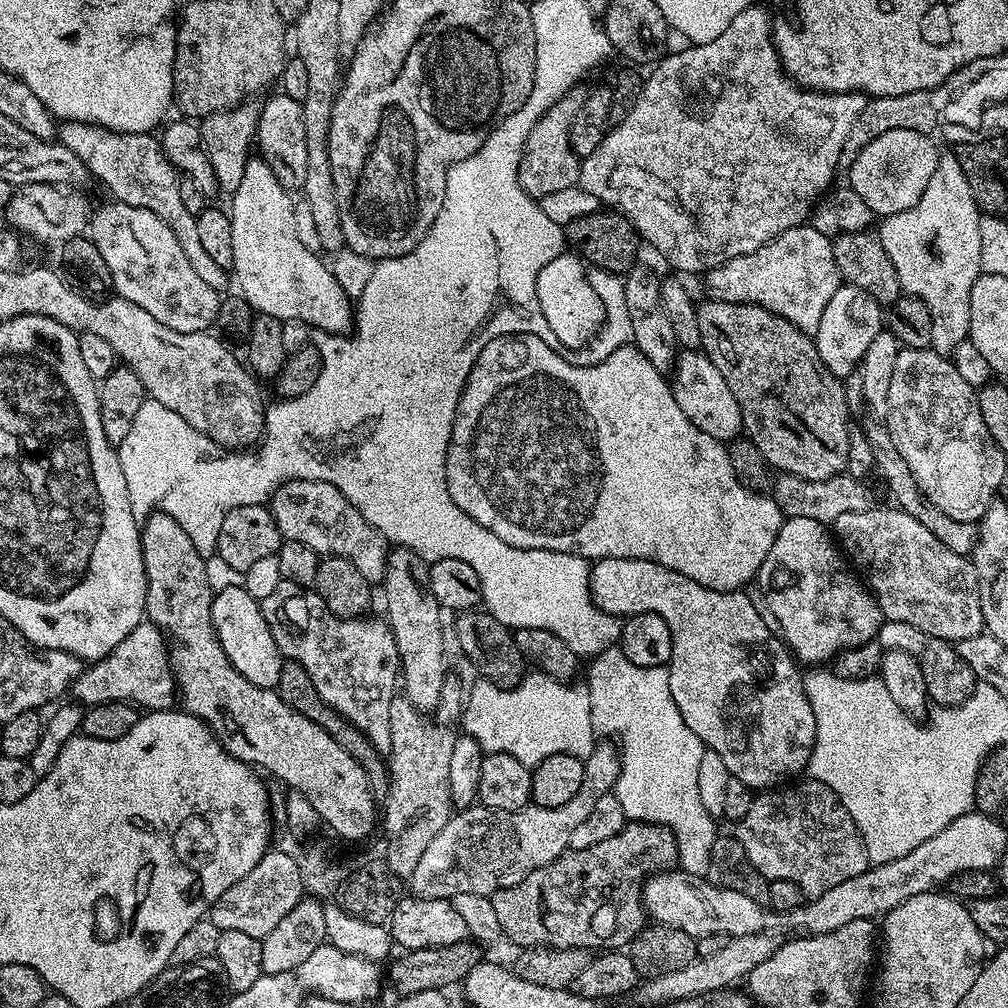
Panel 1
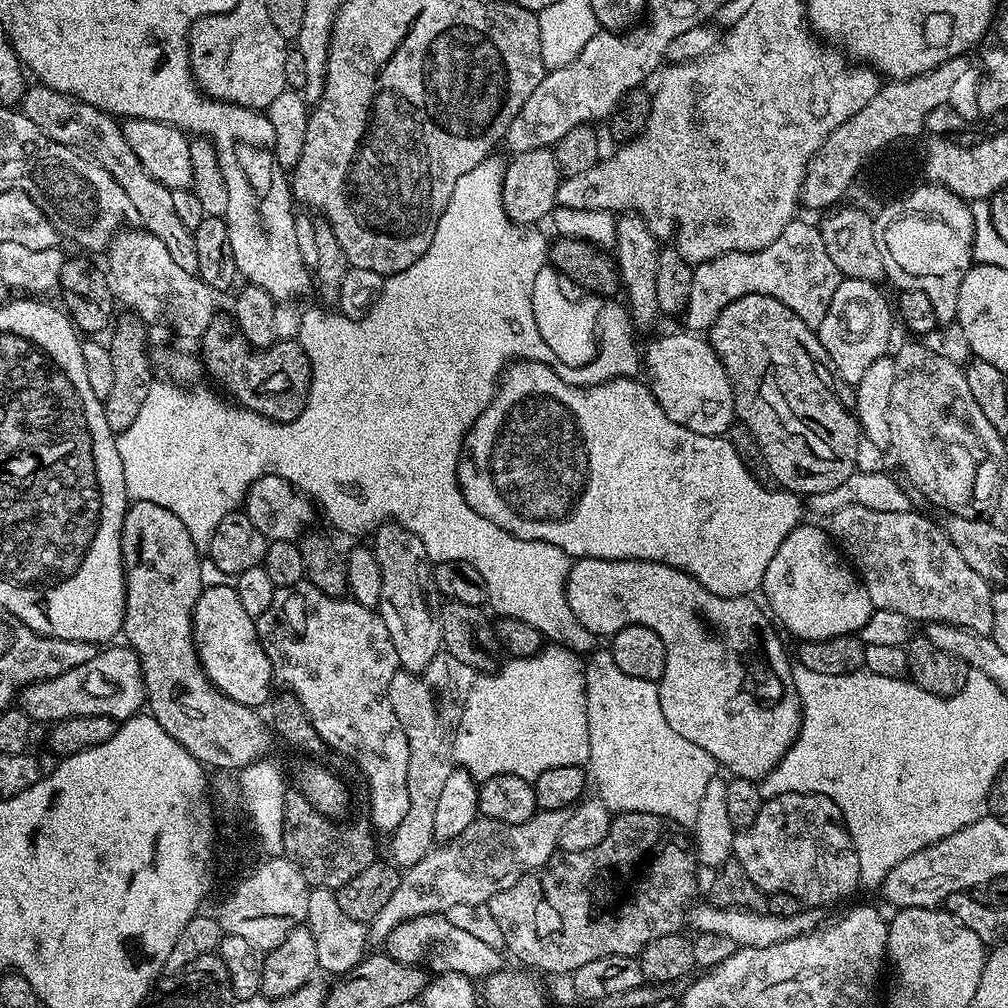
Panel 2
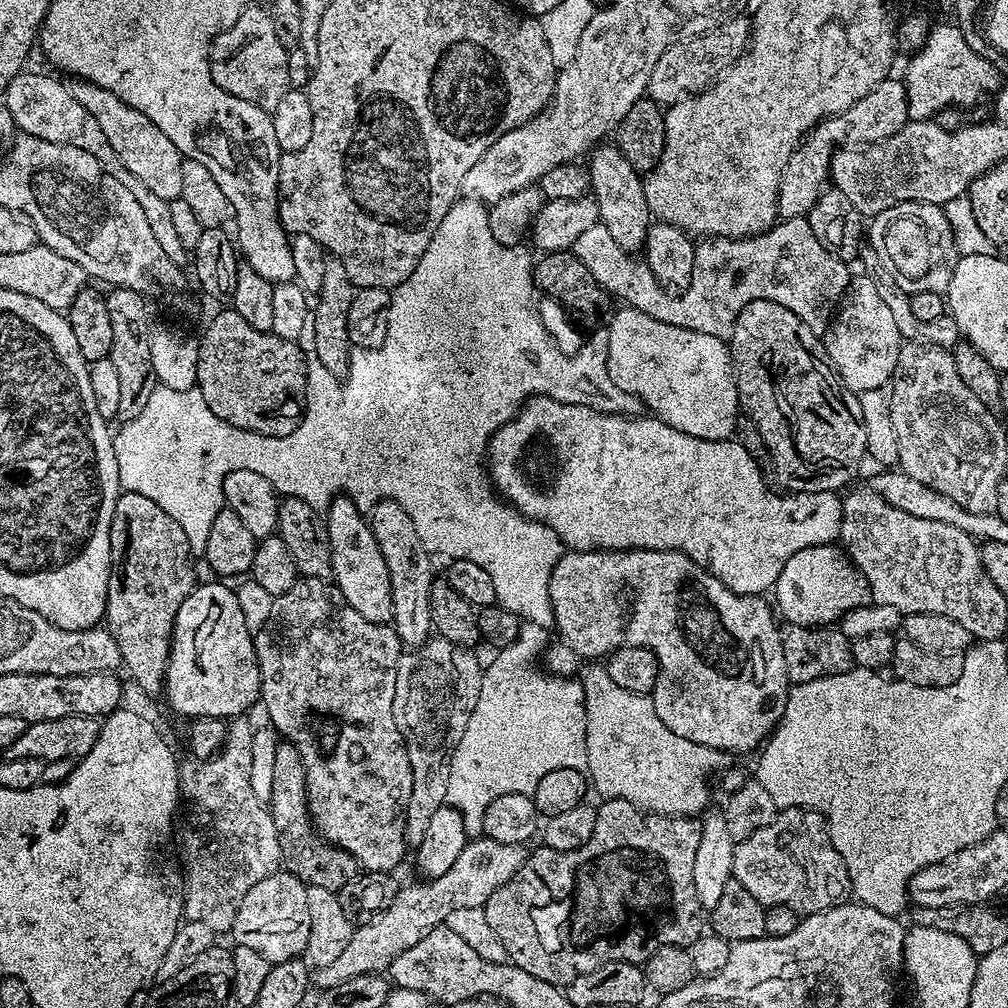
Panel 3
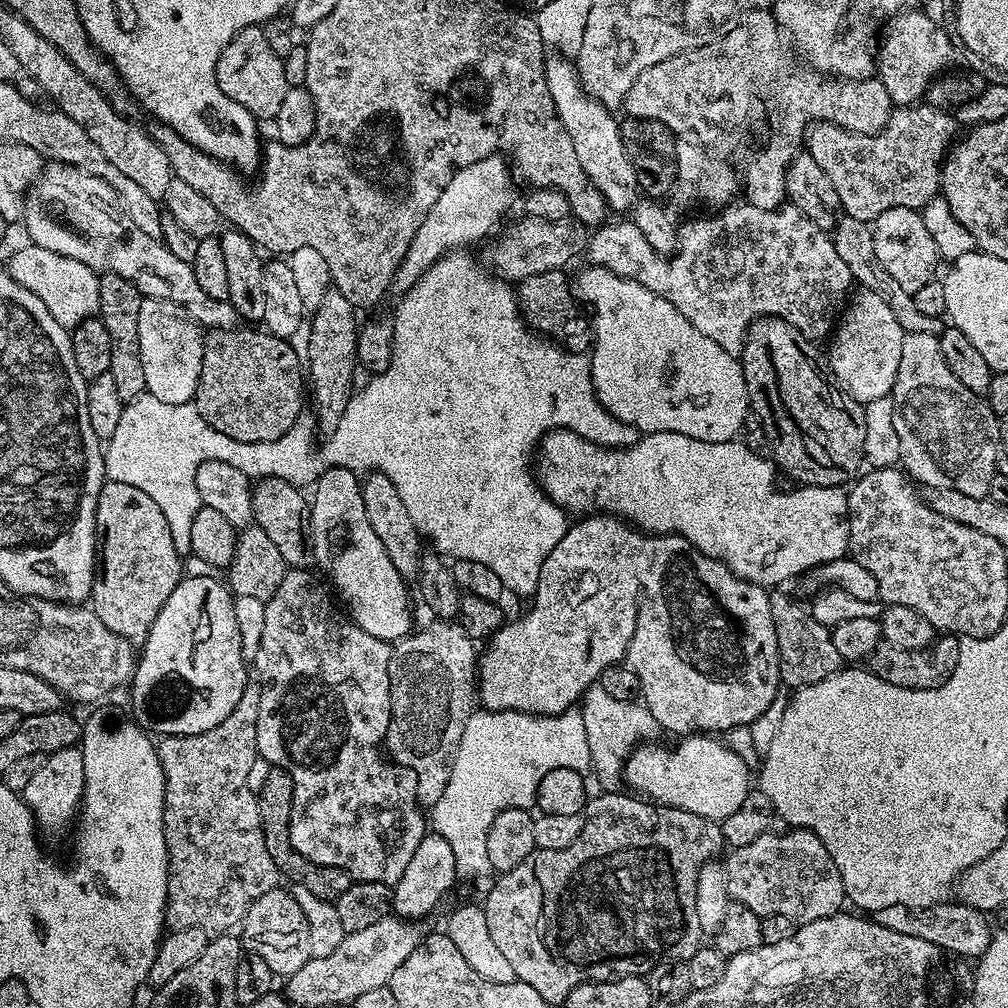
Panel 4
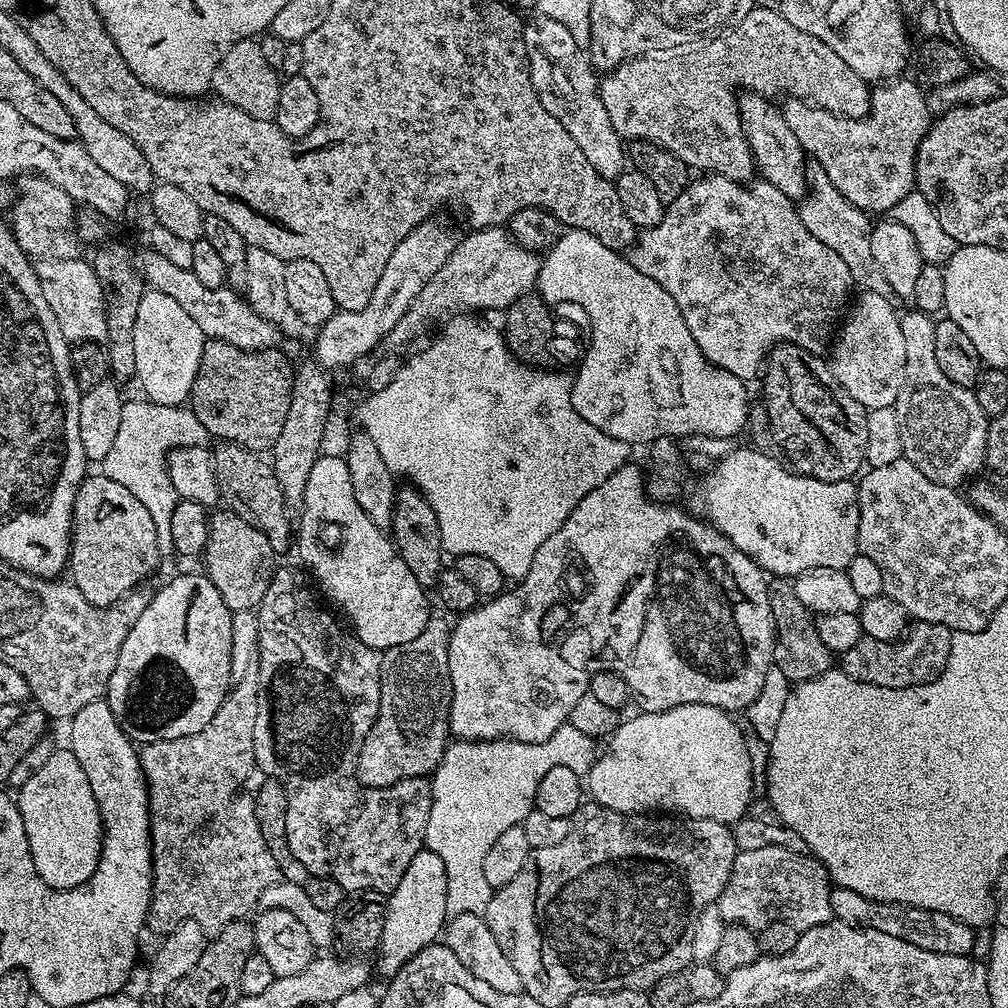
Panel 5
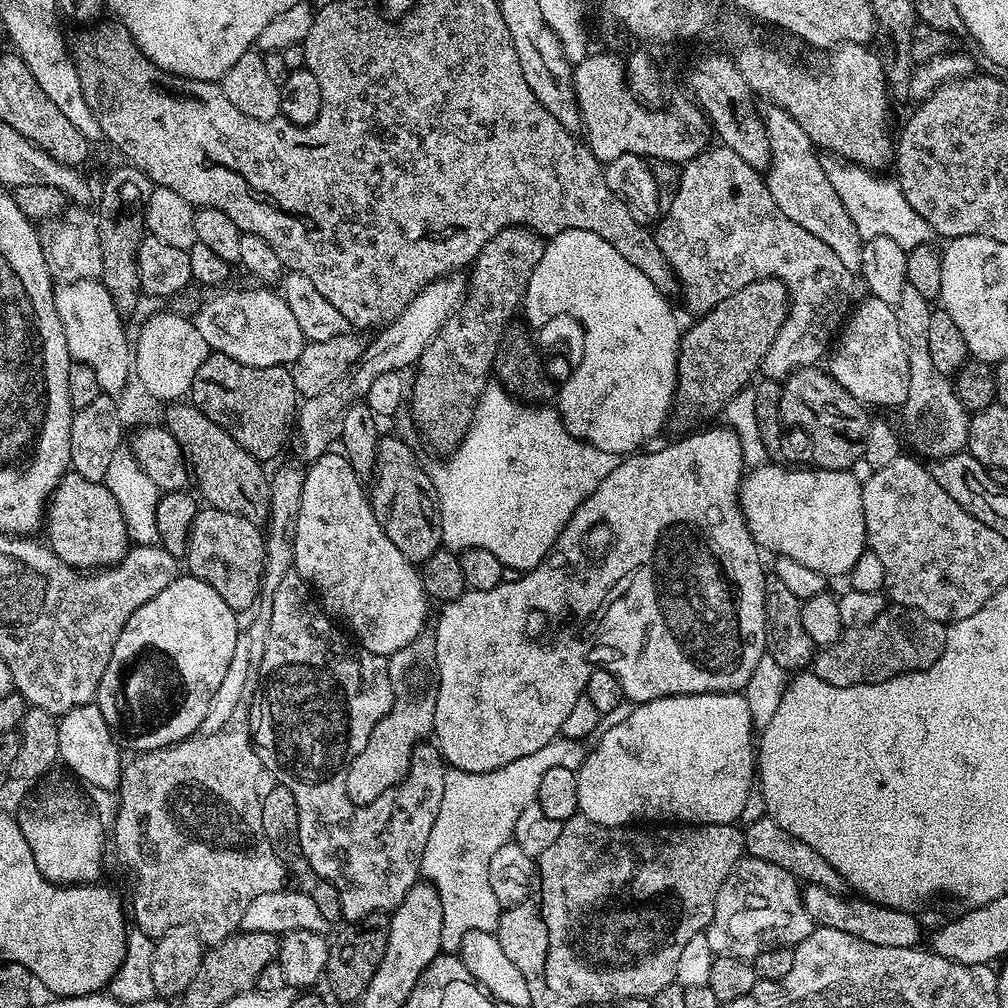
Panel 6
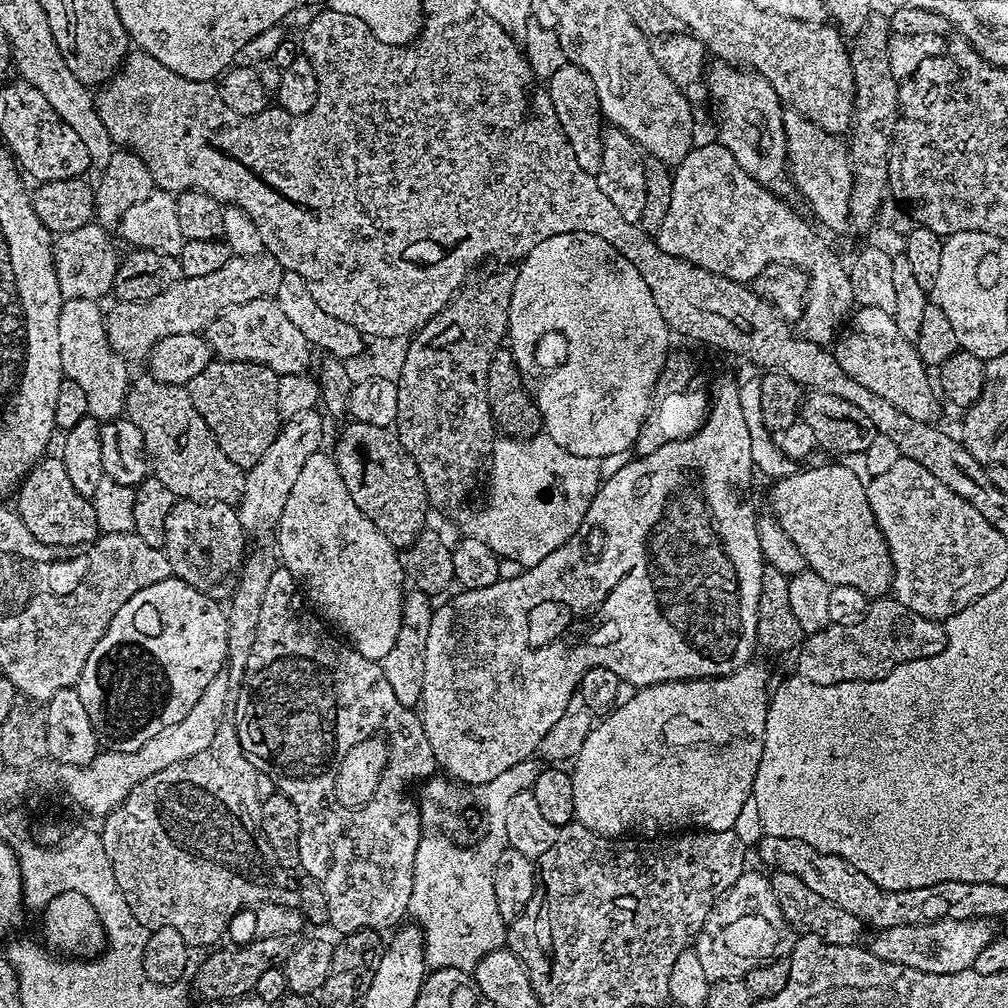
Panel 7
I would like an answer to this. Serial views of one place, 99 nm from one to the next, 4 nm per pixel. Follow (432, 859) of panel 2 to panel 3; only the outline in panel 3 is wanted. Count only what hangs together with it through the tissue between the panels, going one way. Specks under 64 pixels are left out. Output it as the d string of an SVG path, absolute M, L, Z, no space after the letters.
M472 838L464 845L462 854L454 861L454 866L446 870L438 878L420 884L407 884L390 902L386 910L382 910L370 922L359 925L346 943L345 950L330 966L315 969L314 984L323 990L338 986L341 980L349 980L362 974L383 973L402 954L402 950L410 950L414 942L422 942L432 928L441 927L453 910L462 910L466 906L483 908L484 903L514 874L522 865L526 848L523 844L503 844L487 838Z

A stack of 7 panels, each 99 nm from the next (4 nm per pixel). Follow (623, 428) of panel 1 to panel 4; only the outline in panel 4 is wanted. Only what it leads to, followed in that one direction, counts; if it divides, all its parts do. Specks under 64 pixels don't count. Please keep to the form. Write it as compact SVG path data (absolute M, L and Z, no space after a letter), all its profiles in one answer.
M555 428L547 432L540 439L538 451L534 456L534 475L540 489L569 514L604 514L608 513L627 520L629 524L637 527L642 532L657 536L684 536L702 554L722 562L738 578L749 580L752 584L758 584L765 590L784 586L787 580L800 576L803 572L811 573L826 562L843 560L849 555L848 539L850 538L850 522L848 521L848 494L843 487L813 488L811 486L793 487L793 492L779 492L776 489L777 473L772 473L773 465L767 459L754 454L748 445L739 439L727 440L726 442L702 442L694 438L686 438L686 434L674 434L673 432L649 432L641 435L638 442L634 442L628 448L602 448L599 444L590 442L586 438L572 432L569 428Z

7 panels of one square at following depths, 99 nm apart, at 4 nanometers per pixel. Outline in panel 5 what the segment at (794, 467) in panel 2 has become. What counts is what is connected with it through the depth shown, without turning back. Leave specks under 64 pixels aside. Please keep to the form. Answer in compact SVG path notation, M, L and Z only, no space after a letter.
M781 342L766 357L762 369L763 380L762 403L770 414L770 426L774 430L776 443L780 446L785 444L800 455L795 467L803 475L813 476L816 480L852 480L865 467L868 412L861 404L854 402L854 398L850 398L846 390L842 390L842 386L834 378L829 361L823 355L807 352L797 344Z

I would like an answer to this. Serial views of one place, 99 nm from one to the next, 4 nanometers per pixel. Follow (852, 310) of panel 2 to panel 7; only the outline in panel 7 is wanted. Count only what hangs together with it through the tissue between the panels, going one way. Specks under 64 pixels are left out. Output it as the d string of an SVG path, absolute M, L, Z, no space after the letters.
M867 306L859 310L861 312L857 311L847 325L848 333L846 328L834 348L835 358L842 370L850 374L854 382L862 382L866 390L874 390L874 394L886 398L886 402L894 402L894 406L910 414L910 418L931 421L932 407L936 404L932 397L934 384L928 381L929 369L920 360L915 343L904 337L907 335L896 325L891 312Z

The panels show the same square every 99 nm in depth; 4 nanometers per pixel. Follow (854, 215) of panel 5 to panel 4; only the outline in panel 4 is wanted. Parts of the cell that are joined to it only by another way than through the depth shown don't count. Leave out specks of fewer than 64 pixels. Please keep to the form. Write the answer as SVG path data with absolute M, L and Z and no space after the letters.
M841 215L836 221L831 238L834 242L834 250L838 250L842 262L846 262L847 268L850 269L853 281L861 289L878 294L878 298L882 298L882 302L886 302L886 306L890 306L890 310L894 310L894 318L898 318L905 333L930 334L934 332L939 334L944 331L946 324L941 317L920 313L914 306L912 293L902 290L902 286L898 286L898 282L894 282L894 278L890 278L890 274L886 274L882 262L878 262L878 254L874 254L872 224L869 221Z

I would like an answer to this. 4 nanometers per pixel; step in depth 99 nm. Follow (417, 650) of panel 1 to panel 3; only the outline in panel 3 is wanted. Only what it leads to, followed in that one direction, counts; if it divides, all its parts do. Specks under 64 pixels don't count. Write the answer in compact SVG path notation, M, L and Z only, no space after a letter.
M380 500L369 511L368 521L390 573L393 628L403 645L422 645L433 631L429 602L432 583L436 579L433 557L422 544L410 514L393 500Z

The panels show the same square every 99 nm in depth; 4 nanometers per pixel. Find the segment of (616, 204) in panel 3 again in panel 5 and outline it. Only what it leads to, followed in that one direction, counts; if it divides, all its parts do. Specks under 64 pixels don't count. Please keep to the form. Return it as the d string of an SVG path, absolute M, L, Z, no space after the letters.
M549 23L548 33L545 34L540 28L529 27L526 32L526 43L528 45L528 73L532 76L532 85L536 88L536 96L540 99L540 104L546 106L562 126L566 126L566 134L578 142L578 147L582 149L582 154L586 154L586 162L598 170L607 180L615 181L626 170L626 144L620 135L614 130L610 122L610 114L606 114L606 106L602 106L602 98L598 91L598 76L595 71L588 72L585 76L572 76L568 84L560 84L560 64L567 60L572 60L576 56L577 41L573 40L571 34L566 30L566 26Z

